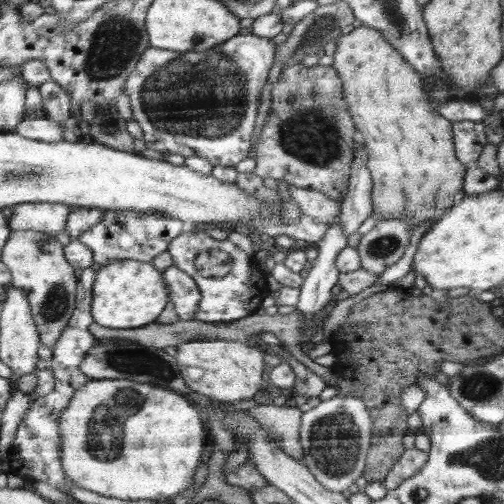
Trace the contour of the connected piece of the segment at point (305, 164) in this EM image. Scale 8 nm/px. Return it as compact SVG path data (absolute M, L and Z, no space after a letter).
M298 63L282 69L273 84L272 106L255 146L254 174L322 191L339 201L346 196L356 150L356 128L348 112L343 81L332 66L306 67Z

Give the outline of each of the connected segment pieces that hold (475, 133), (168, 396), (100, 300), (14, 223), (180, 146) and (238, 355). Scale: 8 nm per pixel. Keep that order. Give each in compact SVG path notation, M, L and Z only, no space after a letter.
M454 121L453 127L457 158L466 164L477 162L488 144L485 124L482 121Z
M133 379L91 380L89 384L78 390L72 404L66 411L62 412L62 417L60 417L64 470L81 487L112 498L121 498L122 500L163 500L170 498L170 496L176 497L194 484L196 472L198 472L198 468L202 464L202 458L204 458L202 454L206 450L206 439L209 436L209 430L207 429L205 420L204 424L202 424L202 414L205 414L205 410L190 400L188 396L168 388L157 388L157 386L152 386L152 384L140 383Z
M116 261L100 268L95 284L93 316L97 324L107 328L142 328L164 314L171 292L162 271L151 262Z
M22 203L4 208L13 230L38 230L44 233L67 230L72 208L62 203Z
M243 32L218 48L204 52L176 52L150 47L136 66L126 84L134 111L144 127L146 146L160 152L181 154L185 158L202 156L213 166L236 166L250 152L250 136L254 130L254 118L260 104L260 92L268 78L274 60L274 42L251 32Z
M197 340L180 346L176 358L180 360L179 366L184 375L192 366L204 368L205 374L200 380L190 380L186 376L187 386L196 393L201 393L211 399L226 403L248 400L262 386L262 372L264 372L262 358L264 356L258 348L252 348L250 343L232 340Z

